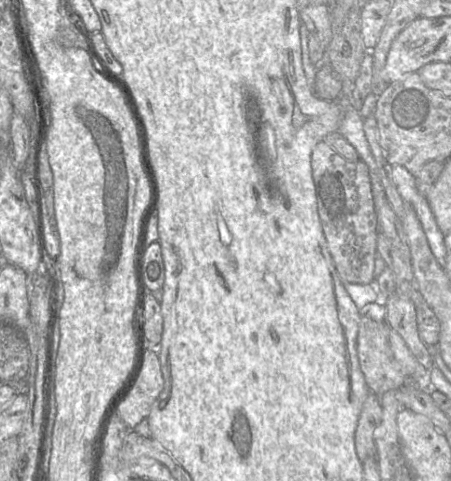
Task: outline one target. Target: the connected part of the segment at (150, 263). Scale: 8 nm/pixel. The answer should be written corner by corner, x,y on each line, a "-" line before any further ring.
158,242
141,245
138,266
141,292
153,294
163,290
165,267

